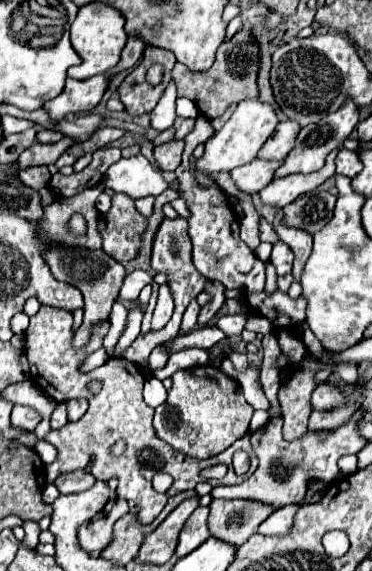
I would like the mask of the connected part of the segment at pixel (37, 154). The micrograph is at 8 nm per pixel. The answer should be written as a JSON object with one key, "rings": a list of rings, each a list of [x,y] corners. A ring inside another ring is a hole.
{"rings":[[[63,138],[57,144],[39,144],[35,142],[29,146],[21,156],[19,156],[19,166],[29,168],[29,166],[41,166],[41,164],[55,164],[55,160],[71,146],[75,144],[73,138]]]}

